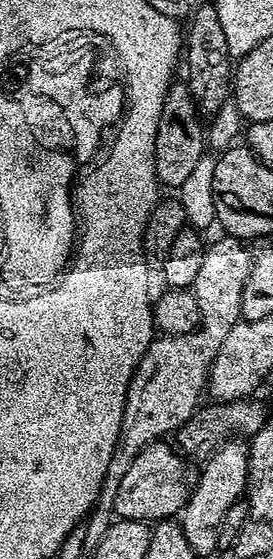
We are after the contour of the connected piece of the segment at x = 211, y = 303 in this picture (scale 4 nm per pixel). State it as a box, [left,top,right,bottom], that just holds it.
[106,234,254,482]

